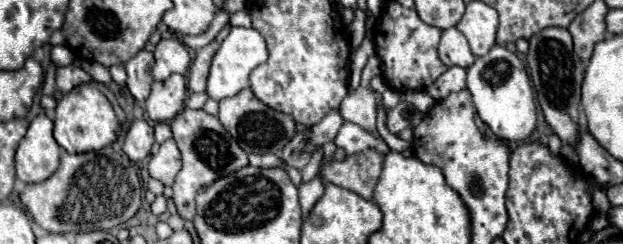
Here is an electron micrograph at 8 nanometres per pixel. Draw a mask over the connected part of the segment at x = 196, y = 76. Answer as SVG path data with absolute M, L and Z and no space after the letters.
M206 45L204 49L200 49L196 53L196 59L192 61L190 75L188 75L188 89L190 89L190 93L196 93L196 91L204 91L206 89L210 61L212 61L214 53L218 51L218 47L220 45Z

